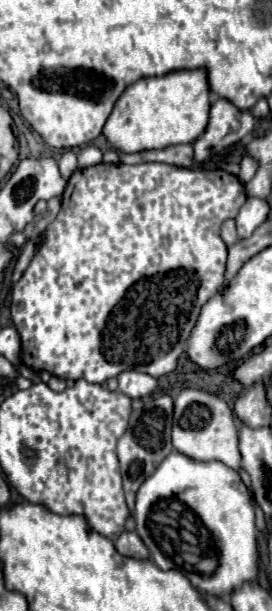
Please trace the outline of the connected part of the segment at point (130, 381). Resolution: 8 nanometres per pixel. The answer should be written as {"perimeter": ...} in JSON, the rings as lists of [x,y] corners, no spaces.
{"perimeter":[[[126,370],[118,376],[118,390],[124,392],[128,398],[142,398],[152,394],[156,388],[156,378],[136,372],[136,370]]]}

